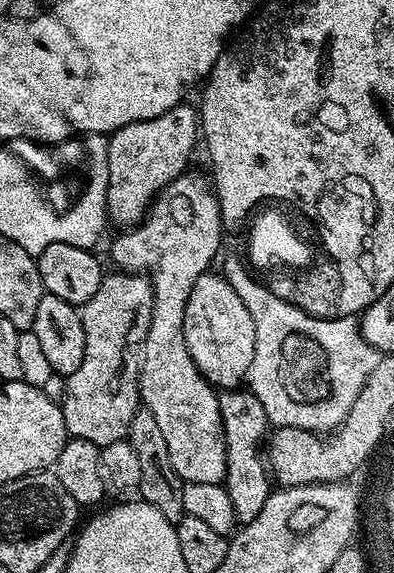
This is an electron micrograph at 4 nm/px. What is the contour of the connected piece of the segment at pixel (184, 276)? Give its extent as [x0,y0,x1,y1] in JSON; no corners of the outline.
[110,173,226,484]

